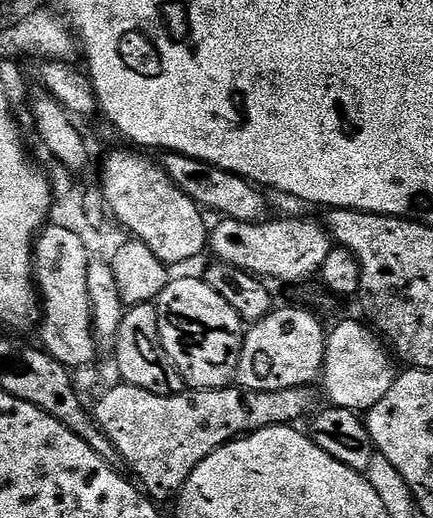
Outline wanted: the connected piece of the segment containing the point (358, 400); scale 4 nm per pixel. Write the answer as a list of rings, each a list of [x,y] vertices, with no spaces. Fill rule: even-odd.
[[[343,320],[327,334],[323,381],[330,403],[336,409],[370,410],[389,392],[397,377],[384,341],[366,323],[360,322]]]

